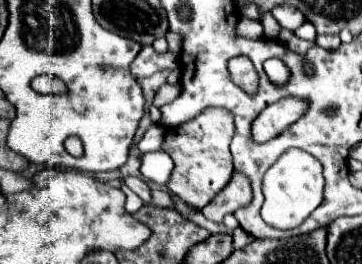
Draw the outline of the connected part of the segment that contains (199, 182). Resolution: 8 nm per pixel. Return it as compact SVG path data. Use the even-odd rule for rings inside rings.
M207 108L197 118L167 130L163 150L175 162L175 170L167 182L167 188L193 208L201 210L205 204L209 204L209 200L213 200L213 196L217 196L217 192L221 192L231 180L233 162L229 144L233 132L233 116L229 116L229 112L223 108Z

